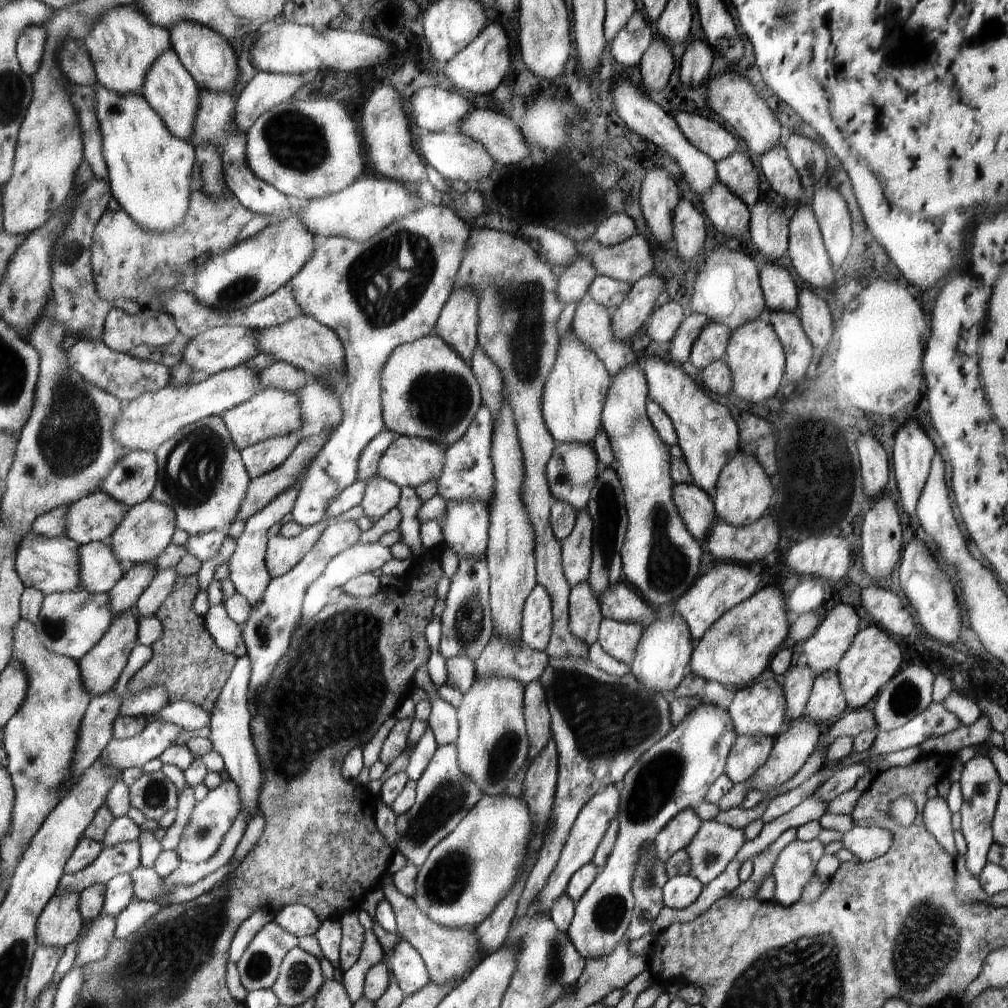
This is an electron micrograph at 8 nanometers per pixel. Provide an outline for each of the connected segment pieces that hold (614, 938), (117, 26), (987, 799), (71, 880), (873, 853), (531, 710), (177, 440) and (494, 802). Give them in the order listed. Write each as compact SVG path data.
M712 701L701 702L625 774L619 784L617 817L620 830L613 852L576 903L576 912L567 930L573 945L584 958L608 957L625 940L634 906L630 887L638 853L645 842L653 841L678 813L686 807L694 808L703 800L713 782L725 772L737 736L727 709Z
M122 5L105 12L91 28L91 35L85 38L95 62L99 81L120 94L140 93L146 82L146 75L155 62L173 46L173 35L165 26L151 21L151 18L134 5Z
M978 754L968 760L963 766L959 780L963 794L963 803L960 807L961 832L966 840L966 866L972 874L979 876L981 868L987 863L987 854L995 841L993 837L992 821L999 801L999 794L1004 784L998 776L994 764L986 755Z
M138 841L106 846L100 858L78 874L66 874L60 890L76 889L82 892L98 883L108 884L117 876L132 874L142 864L142 845Z
M856 825L847 833L843 833L840 842L858 860L869 861L888 852L893 843L889 830L880 827L863 827Z
M541 680L529 682L524 688L524 715L529 735L529 756L531 760L543 749L552 737L551 714L545 699Z
M223 415L209 416L184 427L168 439L156 453L159 458L160 480L153 499L176 508L179 528L187 530L191 536L228 530L238 518L238 509L245 500L252 478Z
M505 794L483 796L457 828L432 850L425 864L419 866L415 903L434 922L442 926L476 928L510 892L516 875L521 873L526 847L532 836L532 817L528 804L524 803L522 798L517 799Z

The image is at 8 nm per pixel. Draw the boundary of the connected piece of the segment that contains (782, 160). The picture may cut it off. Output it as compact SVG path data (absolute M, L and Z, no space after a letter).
M783 141L768 152L763 152L759 165L762 167L762 174L774 192L778 192L784 198L798 202L802 195L803 186L801 186L798 171L792 166L782 143Z

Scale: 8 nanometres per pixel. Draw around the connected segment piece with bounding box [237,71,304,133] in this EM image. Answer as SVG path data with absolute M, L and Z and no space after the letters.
M258 72L241 91L237 123L241 131L247 132L261 114L292 98L294 92L304 84L304 78L296 73Z

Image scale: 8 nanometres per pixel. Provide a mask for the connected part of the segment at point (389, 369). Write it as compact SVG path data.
M438 335L419 338L394 350L381 373L381 393L388 430L428 439L446 449L465 436L483 403L472 367Z

